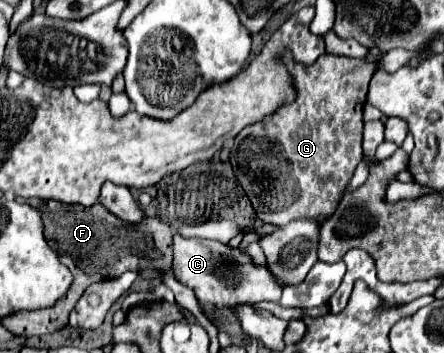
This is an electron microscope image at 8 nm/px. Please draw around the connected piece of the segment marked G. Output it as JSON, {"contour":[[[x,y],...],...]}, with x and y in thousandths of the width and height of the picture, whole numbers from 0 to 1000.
{"contour":[[[637,139],[628,150],[628,173],[642,178],[655,224],[660,224],[660,246],[669,258],[669,275],[660,292],[642,297],[642,303],[628,303],[628,314],[619,314],[619,326],[606,326],[601,337],[583,343],[583,348],[570,348],[561,360],[552,360],[534,388],[529,388],[529,405],[520,416],[520,439],[516,439],[516,456],[525,456],[525,467],[534,473],[534,513],[538,524],[547,530],[547,541],[556,547],[556,558],[565,564],[570,575],[570,592],[579,603],[579,620],[592,626],[592,637],[619,637],[619,643],[642,643],[651,626],[660,620],[682,620],[682,615],[741,615],[759,581],[764,581],[764,564],[768,552],[777,547],[777,535],[786,530],[791,518],[791,501],[795,501],[795,484],[804,473],[804,462],[813,456],[813,377],[818,377],[818,292],[822,292],[822,275],[827,275],[827,241],[831,241],[831,224],[845,201],[845,184],[831,173],[818,173],[818,167],[786,167],[786,161],[759,161],[759,156],[723,156],[705,184],[678,184],[678,178],[664,178],[655,167],[655,150],[646,139]]]}

